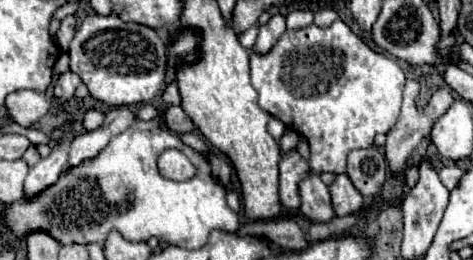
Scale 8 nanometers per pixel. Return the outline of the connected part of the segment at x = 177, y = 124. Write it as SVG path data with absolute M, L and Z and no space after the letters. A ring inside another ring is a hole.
M179 105L167 107L167 111L165 111L165 123L167 123L167 127L169 127L171 131L175 131L175 133L195 131L193 121L189 119L189 115L187 115Z

